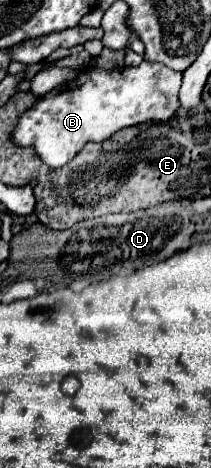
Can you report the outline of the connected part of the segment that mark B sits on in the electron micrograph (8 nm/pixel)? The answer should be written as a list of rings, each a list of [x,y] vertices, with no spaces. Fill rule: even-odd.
[[[142,62],[136,68],[124,66],[112,72],[84,68],[74,82],[48,92],[36,102],[36,106],[32,106],[32,110],[26,110],[20,116],[20,122],[16,126],[16,142],[20,142],[20,146],[32,146],[40,154],[44,164],[52,168],[60,168],[68,164],[88,142],[104,142],[114,132],[128,126],[136,126],[144,122],[168,122],[178,110],[180,82],[182,82],[180,72],[174,72],[172,68],[158,62]]]

